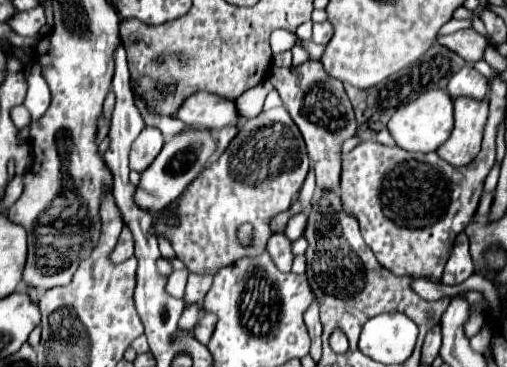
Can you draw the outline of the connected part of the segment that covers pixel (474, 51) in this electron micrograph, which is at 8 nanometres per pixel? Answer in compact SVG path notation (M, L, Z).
M474 28L468 30L458 30L454 34L446 34L438 38L438 44L446 46L448 50L454 50L460 58L464 58L468 64L474 64L478 60L482 60L484 48L486 48L486 40L484 36L480 36Z

